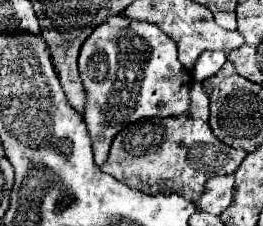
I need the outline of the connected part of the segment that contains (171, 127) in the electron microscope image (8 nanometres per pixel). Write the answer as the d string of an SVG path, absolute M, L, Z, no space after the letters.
M194 83L190 91L192 107L182 117L151 117L123 128L112 141L110 157L102 171L116 177L124 185L142 193L178 193L198 203L204 183L216 175L232 175L246 157L244 149L232 149L214 137L208 125L210 99L202 83Z

